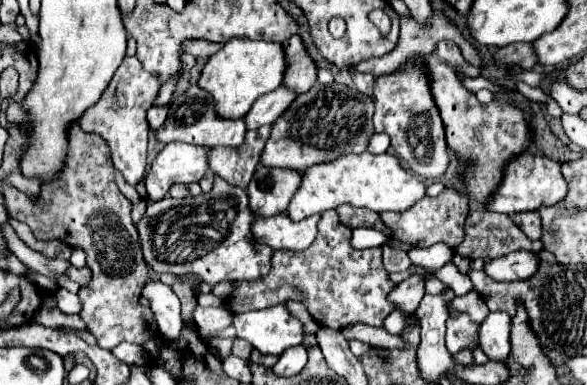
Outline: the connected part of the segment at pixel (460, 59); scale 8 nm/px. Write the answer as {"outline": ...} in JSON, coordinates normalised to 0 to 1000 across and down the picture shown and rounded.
{"outline":[[[761,101],[744,106],[741,138],[744,138],[744,148],[748,148],[751,158],[761,158],[768,174],[775,174],[779,190],[785,190],[785,195],[792,195],[792,200],[809,205],[809,200],[816,200],[816,190],[819,190],[813,174],[806,174],[802,164],[792,158],[792,148],[785,143],[785,127],[782,127],[779,112],[772,112],[772,106],[761,106]]]}

